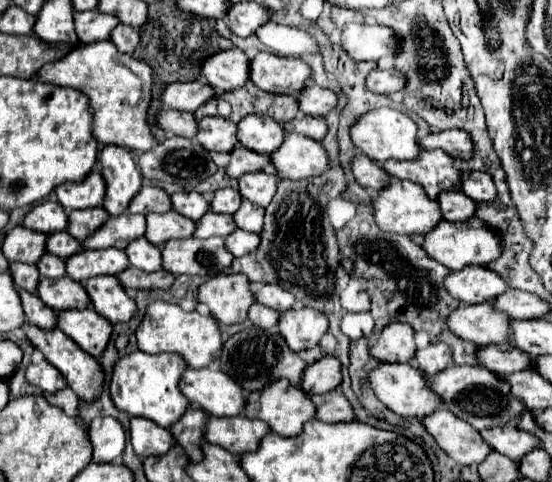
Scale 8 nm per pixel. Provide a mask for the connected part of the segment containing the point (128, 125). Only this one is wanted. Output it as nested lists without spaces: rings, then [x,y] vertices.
[[[110,40],[96,44],[80,44],[64,58],[46,64],[36,78],[58,86],[70,86],[88,94],[94,110],[94,136],[104,144],[116,144],[138,152],[152,150],[158,142],[148,126],[148,110],[152,104],[154,70],[130,54],[122,54]]]

